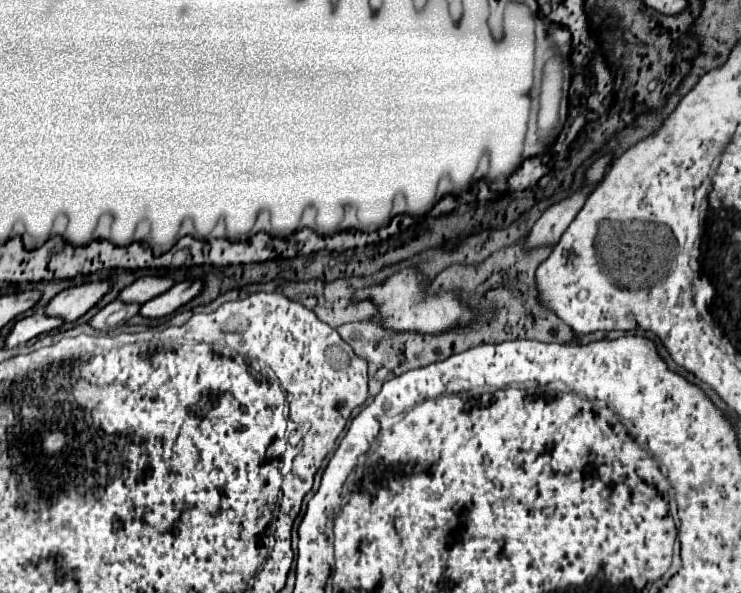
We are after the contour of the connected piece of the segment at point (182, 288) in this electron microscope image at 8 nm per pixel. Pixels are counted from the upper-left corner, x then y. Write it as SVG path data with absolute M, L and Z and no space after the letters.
M201 281L175 283L165 295L159 295L159 299L149 299L149 303L143 303L139 315L141 315L141 317L149 317L149 319L157 319L157 317L171 315L171 313L175 313L181 305L189 303L195 295L199 295L201 287L203 287Z

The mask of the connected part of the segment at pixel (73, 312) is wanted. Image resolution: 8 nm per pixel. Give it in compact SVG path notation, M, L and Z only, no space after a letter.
M97 281L79 287L69 287L45 305L45 315L59 317L65 323L71 323L81 315L85 315L109 291L109 287L111 281Z

